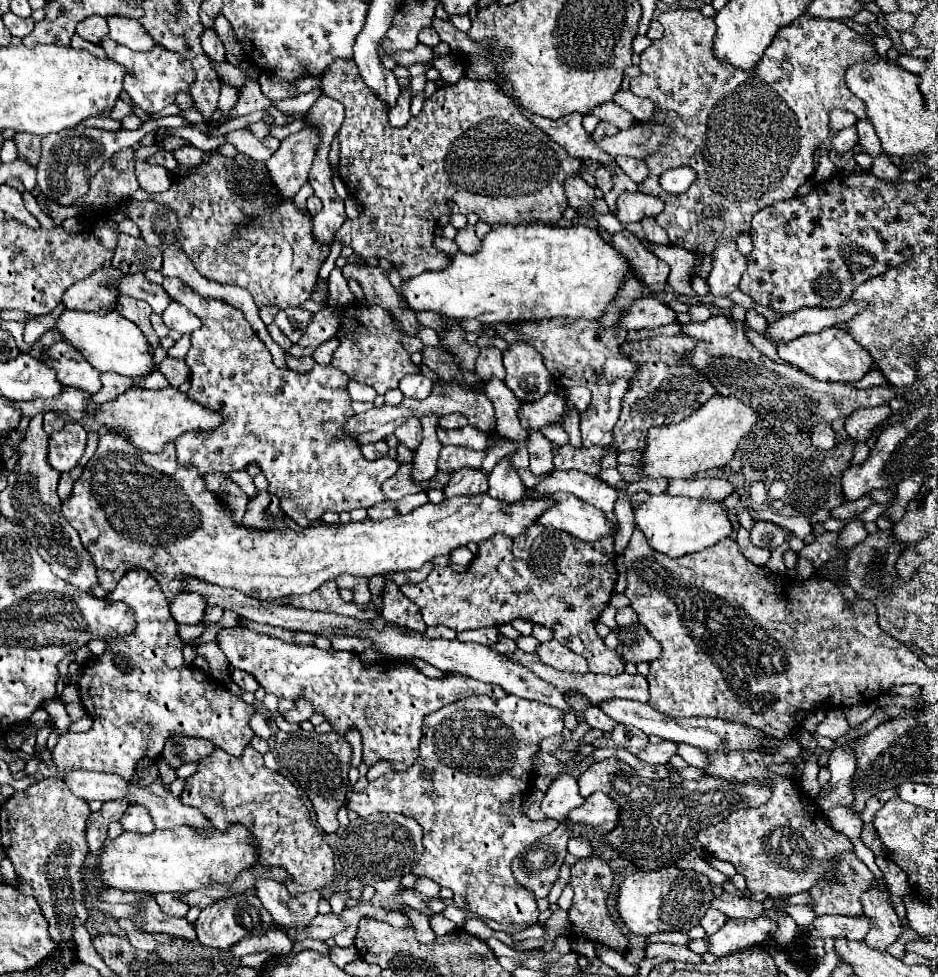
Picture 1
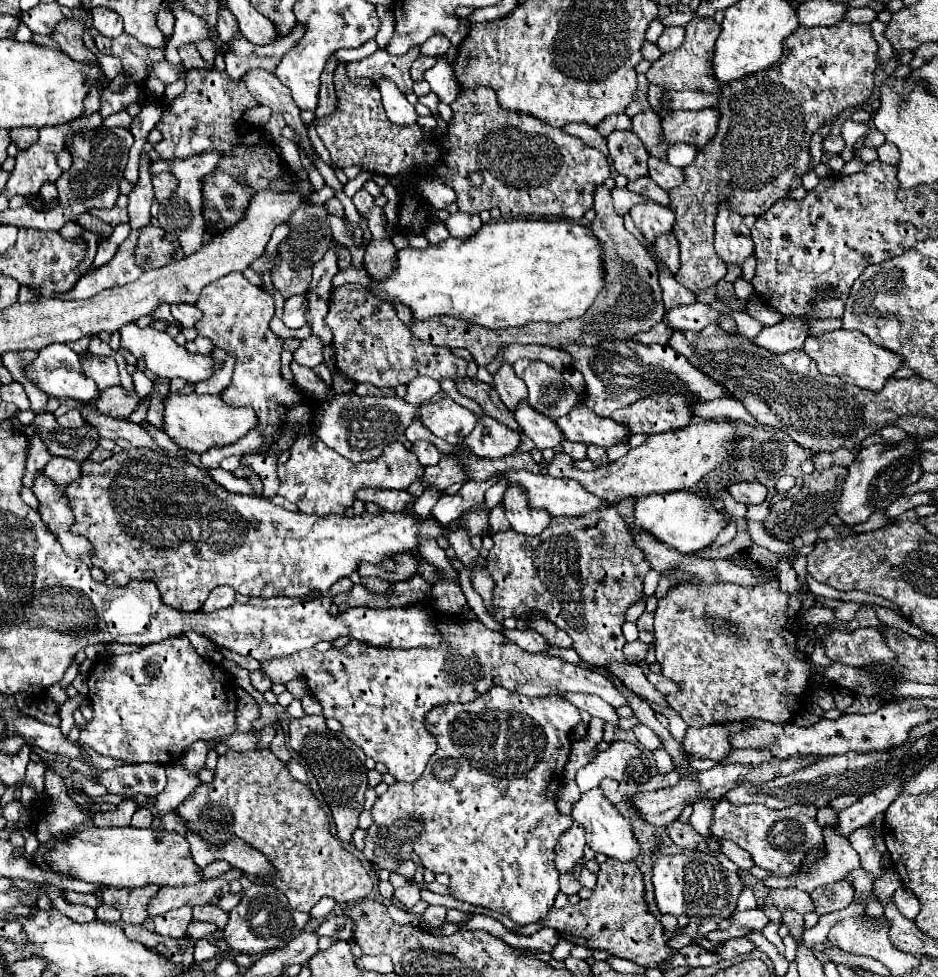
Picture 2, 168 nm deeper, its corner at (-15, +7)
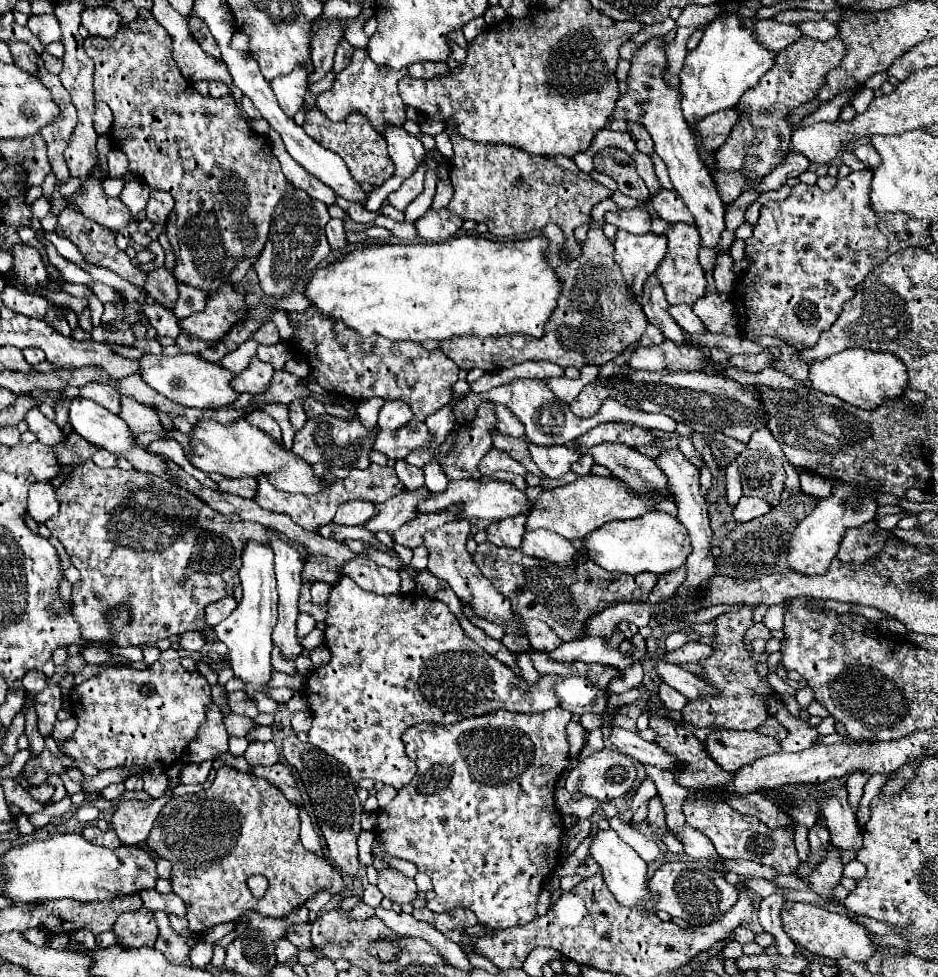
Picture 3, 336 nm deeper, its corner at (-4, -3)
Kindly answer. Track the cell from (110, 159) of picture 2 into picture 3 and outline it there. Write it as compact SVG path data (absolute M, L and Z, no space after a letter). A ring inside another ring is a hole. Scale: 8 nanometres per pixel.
M96 169L96 177L90 179L90 191L78 193L72 203L92 221L112 229L120 231L132 221L132 213L120 199L110 199L104 195L102 181L100 181L100 169Z

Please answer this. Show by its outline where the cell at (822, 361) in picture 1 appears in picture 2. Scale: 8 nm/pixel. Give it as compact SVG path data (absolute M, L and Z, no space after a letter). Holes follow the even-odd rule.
M837 329L837 331L827 331L823 335L809 335L805 339L803 351L817 363L823 375L835 375L845 383L851 383L869 391L879 391L883 383L901 367L899 355L871 343L871 339L867 339L861 331Z

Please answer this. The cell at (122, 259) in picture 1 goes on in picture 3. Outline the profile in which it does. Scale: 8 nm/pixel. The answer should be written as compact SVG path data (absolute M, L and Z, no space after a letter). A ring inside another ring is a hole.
M158 269L148 275L144 291L154 297L158 305L164 305L166 309L174 309L176 299L178 299L178 285L174 275L168 269Z

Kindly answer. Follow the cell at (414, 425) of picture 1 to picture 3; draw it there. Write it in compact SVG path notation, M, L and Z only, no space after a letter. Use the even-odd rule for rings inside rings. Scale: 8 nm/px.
M396 461L394 471L398 475L398 479L404 483L406 489L420 489L424 487L424 471L420 467L414 465L404 465L404 461Z

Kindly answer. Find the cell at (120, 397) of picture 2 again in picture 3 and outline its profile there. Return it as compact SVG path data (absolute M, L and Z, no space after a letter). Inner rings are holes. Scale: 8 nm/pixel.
M122 397L122 411L120 417L128 423L132 433L160 433L162 431L162 421L158 417L158 413L152 407L146 407L134 399Z

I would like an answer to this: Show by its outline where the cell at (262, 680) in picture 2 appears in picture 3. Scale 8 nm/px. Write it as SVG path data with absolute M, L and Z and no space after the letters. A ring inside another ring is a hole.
M242 691L228 693L228 705L230 705L232 713L238 713L238 715L244 715L244 717L250 717L250 719L256 719L256 715L258 715L256 705L252 701L248 701Z

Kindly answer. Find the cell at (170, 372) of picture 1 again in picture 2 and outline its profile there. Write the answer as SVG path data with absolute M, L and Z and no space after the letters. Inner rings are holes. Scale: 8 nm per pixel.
M197 337L195 341L187 341L185 349L193 351L193 355L211 355L213 353L213 343L207 337Z

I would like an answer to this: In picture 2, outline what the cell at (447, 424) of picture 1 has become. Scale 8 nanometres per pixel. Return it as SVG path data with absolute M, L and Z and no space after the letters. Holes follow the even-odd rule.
M453 399L425 405L417 419L421 419L435 437L441 437L451 445L463 443L465 435L469 435L477 425L477 415Z

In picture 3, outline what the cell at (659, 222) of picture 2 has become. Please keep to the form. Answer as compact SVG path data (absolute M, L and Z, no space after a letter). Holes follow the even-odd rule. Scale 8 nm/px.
M618 231L614 239L614 261L620 265L632 297L642 297L646 277L650 277L666 255L668 239L664 235L632 235Z

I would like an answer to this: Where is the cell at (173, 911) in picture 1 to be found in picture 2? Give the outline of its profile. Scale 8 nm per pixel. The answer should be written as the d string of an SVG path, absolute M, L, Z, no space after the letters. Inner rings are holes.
M179 907L175 911L167 911L167 915L155 917L153 923L159 935L181 939L187 933L187 927L191 923L191 907Z

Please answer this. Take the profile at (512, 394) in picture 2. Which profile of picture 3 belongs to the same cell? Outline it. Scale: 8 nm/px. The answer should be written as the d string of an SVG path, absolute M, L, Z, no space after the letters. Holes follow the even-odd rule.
M494 405L496 407L496 415L498 415L498 433L500 435L510 435L510 437L524 437L524 427L520 425L520 421L516 417L512 417L512 413L504 407L504 405Z

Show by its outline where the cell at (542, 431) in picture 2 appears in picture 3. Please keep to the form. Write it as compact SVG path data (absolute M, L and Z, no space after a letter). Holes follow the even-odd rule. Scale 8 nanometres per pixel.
M530 445L530 453L540 471L550 479L562 479L570 471L570 465L580 459L580 455L568 447Z

